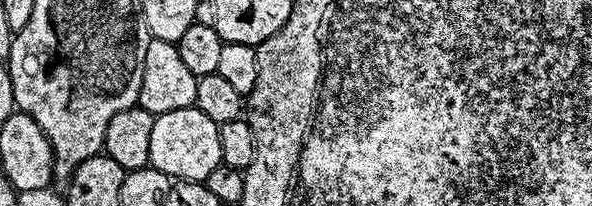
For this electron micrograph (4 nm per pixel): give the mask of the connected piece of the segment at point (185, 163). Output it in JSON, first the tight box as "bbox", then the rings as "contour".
{"bbox":[148,108,222,181],"contour":[[[198,108],[179,109],[161,113],[156,117],[154,131],[150,131],[150,159],[148,165],[162,171],[176,181],[203,181],[210,171],[222,162],[220,146],[220,126],[210,115],[202,115]]]}

